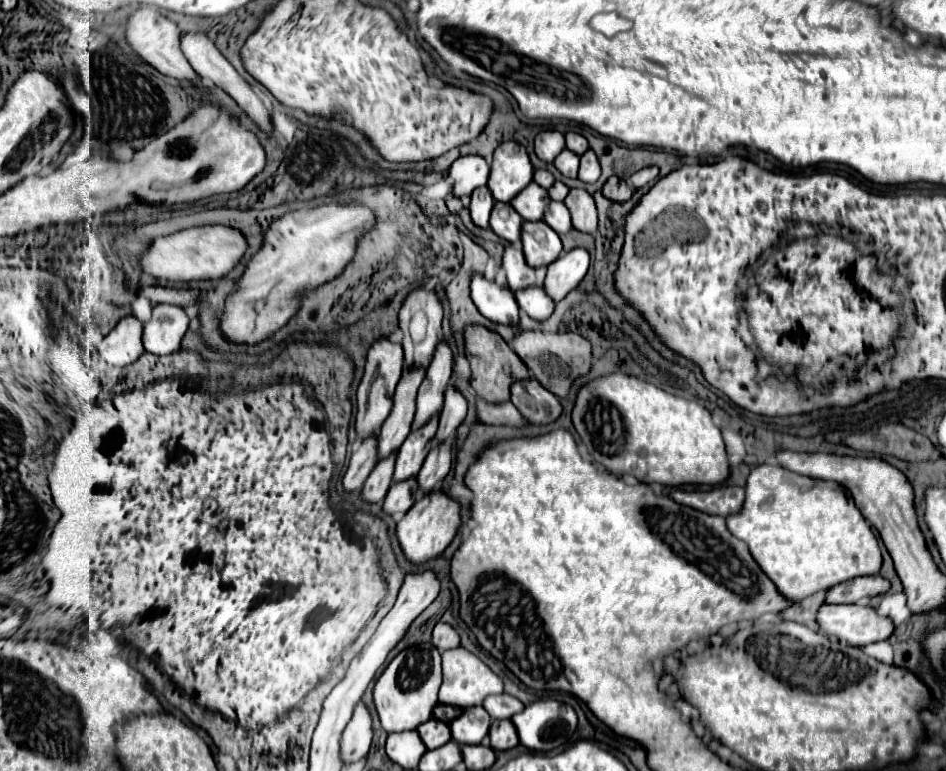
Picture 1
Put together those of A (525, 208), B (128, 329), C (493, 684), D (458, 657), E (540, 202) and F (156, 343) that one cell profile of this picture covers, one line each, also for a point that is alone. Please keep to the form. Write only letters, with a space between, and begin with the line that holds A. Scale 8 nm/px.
A E
B
C D
F

